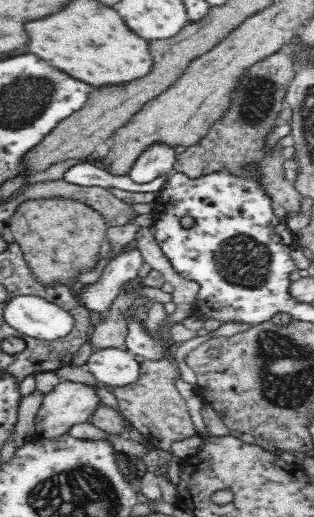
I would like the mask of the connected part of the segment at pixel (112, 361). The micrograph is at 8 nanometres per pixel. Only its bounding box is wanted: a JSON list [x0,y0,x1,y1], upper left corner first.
[86,349,140,387]

